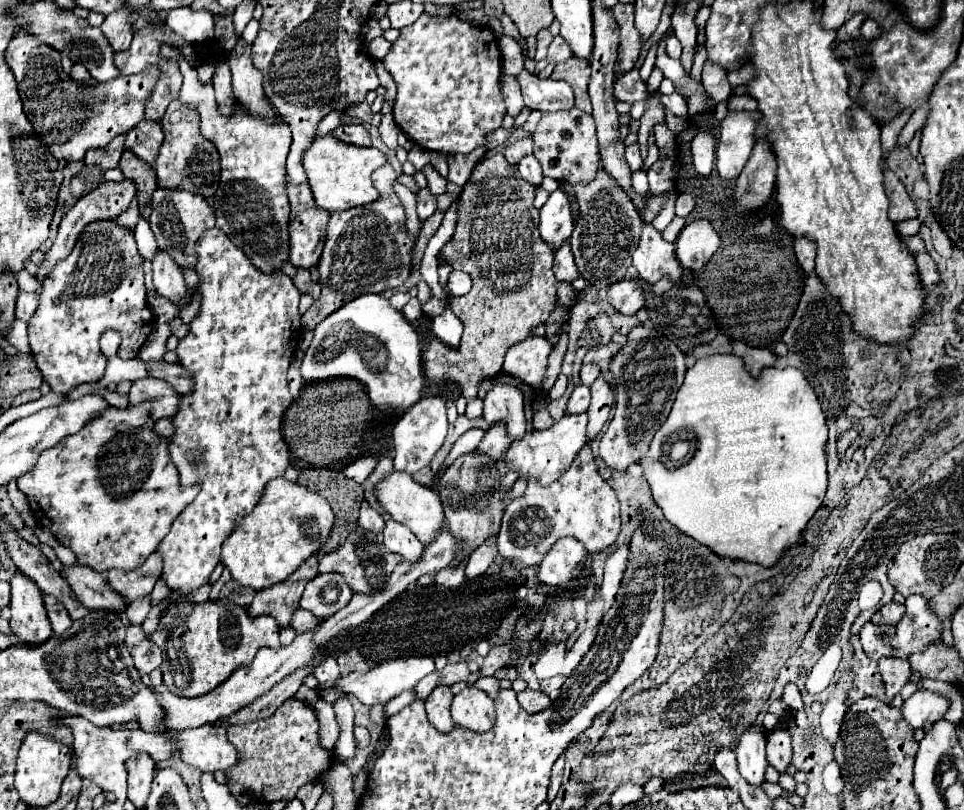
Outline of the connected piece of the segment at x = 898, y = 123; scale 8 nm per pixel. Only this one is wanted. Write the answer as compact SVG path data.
M907 109L889 124L881 127L880 139L884 158L895 147L897 138L902 128L905 126L913 112L913 110Z

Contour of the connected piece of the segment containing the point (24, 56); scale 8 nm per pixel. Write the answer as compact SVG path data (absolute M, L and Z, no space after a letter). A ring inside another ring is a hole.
M19 30L13 36L13 40L9 42L7 52L5 52L5 62L11 68L17 84L19 84L19 96L23 100L23 110L25 110L29 122L33 124L37 136L47 144L47 148L59 160L67 160L67 162L83 160L83 156L89 148L105 146L115 136L133 130L143 120L145 102L151 96L153 84L157 82L157 76L159 76L157 68L149 66L149 68L145 68L145 72L139 72L139 74L117 76L115 80L109 80L109 82L103 82L103 84L97 84L97 86L79 86L75 80L69 80L63 74L57 50L53 50L47 44L41 44L39 38L27 34L25 30Z

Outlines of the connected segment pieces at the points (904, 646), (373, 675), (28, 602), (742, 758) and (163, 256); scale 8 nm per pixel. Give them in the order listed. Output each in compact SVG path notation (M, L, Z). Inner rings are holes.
M913 594L905 600L905 616L899 620L897 634L893 640L893 656L909 660L913 652L941 640L941 622L937 614L929 608L927 600L919 594Z
M411 656L411 658L405 658L405 660L387 660L375 668L371 668L369 672L365 674L359 674L359 672L351 672L349 676L345 678L339 678L339 684L337 688L341 688L343 692L347 694L353 694L359 702L363 702L365 706L375 706L375 704L385 704L389 702L391 698L395 698L397 694L401 694L403 690L413 690L415 684L425 678L427 674L431 674L435 670L435 664L433 664L433 658L431 656Z
M17 572L11 580L11 630L21 644L37 646L53 636L43 606L41 590L27 576Z
M751 726L739 736L739 744L735 748L737 764L741 776L753 784L761 786L767 778L767 758L765 758L765 732L761 732L757 726Z
M165 250L157 252L151 266L153 266L153 284L157 292L175 306L185 308L187 302L191 300L191 288L185 284L181 268L169 258Z

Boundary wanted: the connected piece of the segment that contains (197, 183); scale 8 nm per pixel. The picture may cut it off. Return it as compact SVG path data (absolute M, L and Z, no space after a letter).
M173 100L161 120L161 126L165 132L165 140L155 162L157 186L171 188L171 190L189 190L205 198L213 196L221 178L219 154L213 148L213 144L201 136L197 110L193 106L181 104L179 100Z

